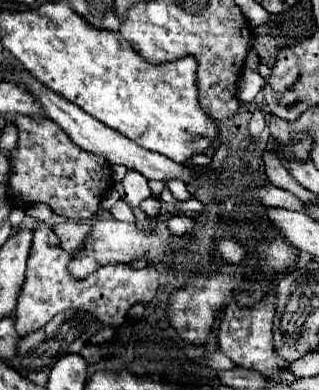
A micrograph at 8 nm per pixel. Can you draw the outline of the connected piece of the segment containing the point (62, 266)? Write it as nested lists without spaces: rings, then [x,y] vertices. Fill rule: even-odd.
[[[38,222],[34,228],[34,242],[28,258],[28,270],[26,270],[26,282],[18,298],[16,306],[16,330],[20,336],[26,336],[38,328],[42,328],[54,314],[66,310],[66,308],[78,308],[88,310],[94,316],[98,316],[104,324],[120,326],[136,302],[150,302],[158,290],[158,272],[152,266],[146,266],[140,270],[140,276],[136,272],[130,272],[120,262],[100,266],[96,272],[92,272],[88,278],[74,280],[70,276],[70,262],[74,260],[74,254],[62,250],[58,236],[54,234],[52,226],[46,222]]]

